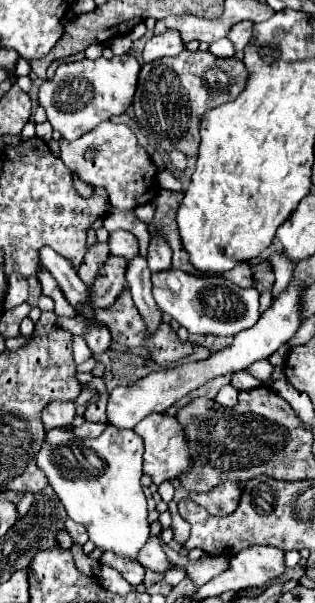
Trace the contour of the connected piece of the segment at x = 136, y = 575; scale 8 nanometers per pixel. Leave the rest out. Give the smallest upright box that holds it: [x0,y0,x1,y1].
[99,552,145,586]

